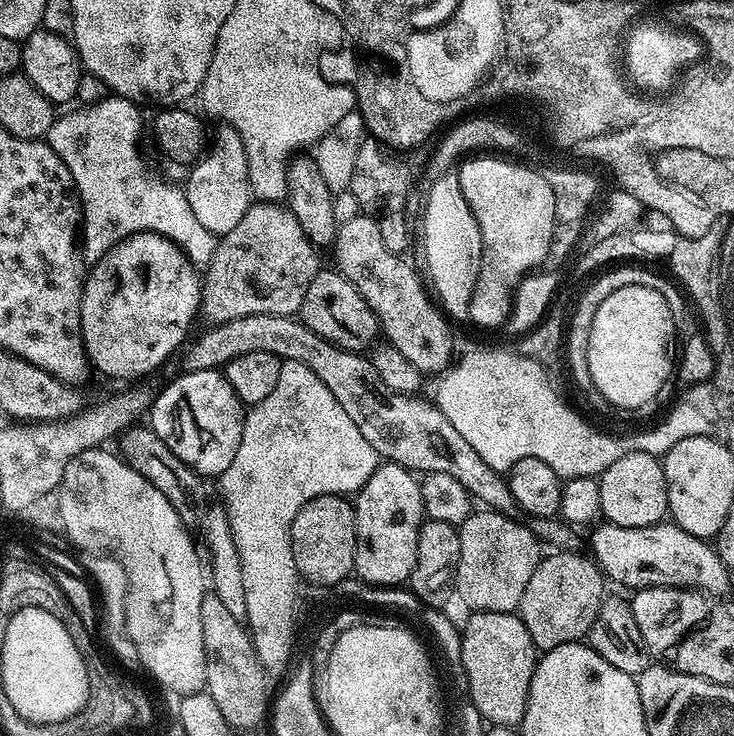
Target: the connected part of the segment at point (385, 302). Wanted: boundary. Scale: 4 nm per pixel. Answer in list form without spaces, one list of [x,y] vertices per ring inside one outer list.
[[[367,214],[350,218],[350,222],[337,227],[335,248],[338,270],[355,286],[358,294],[366,298],[380,322],[387,343],[394,345],[398,354],[402,354],[402,358],[406,358],[406,362],[410,362],[422,374],[443,373],[453,359],[449,321],[430,295],[426,284],[424,289],[419,274],[403,260],[405,257],[386,250],[380,221]]]

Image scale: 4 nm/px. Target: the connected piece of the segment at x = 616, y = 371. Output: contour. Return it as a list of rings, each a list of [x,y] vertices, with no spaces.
[[[626,286],[622,290],[614,290],[614,294],[610,294],[610,298],[598,306],[598,314],[594,314],[594,322],[590,326],[588,369],[593,389],[597,393],[600,391],[616,408],[640,408],[650,403],[674,372],[673,361],[668,361],[672,326],[674,313],[670,306],[666,306],[658,290],[646,290],[646,286]]]

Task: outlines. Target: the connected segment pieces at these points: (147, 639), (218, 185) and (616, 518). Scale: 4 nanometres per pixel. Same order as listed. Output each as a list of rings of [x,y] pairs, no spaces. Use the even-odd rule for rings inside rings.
[[[103,447],[82,450],[82,454],[69,464],[68,473],[64,475],[63,495],[60,496],[60,508],[63,508],[65,523],[68,524],[71,532],[71,543],[73,545],[81,544],[82,547],[88,548],[91,544],[97,544],[100,548],[106,548],[110,552],[104,552],[100,556],[100,582],[104,594],[102,606],[110,613],[110,642],[124,650],[128,644],[138,646],[139,652],[144,652],[145,668],[152,668],[153,674],[160,676],[163,683],[168,684],[171,688],[180,690],[200,690],[206,685],[206,654],[204,653],[204,627],[202,626],[202,598],[206,591],[206,568],[202,563],[202,556],[198,550],[197,541],[188,537],[189,530],[186,524],[180,520],[178,513],[175,512],[170,502],[166,500],[161,490],[155,489],[142,474],[138,474],[130,465],[126,464],[115,451],[104,452]]]
[[[220,126],[213,136],[211,133],[206,151],[191,165],[190,171],[192,173],[188,176],[188,184],[183,185],[190,210],[194,210],[195,217],[206,230],[217,238],[222,238],[230,230],[234,230],[238,222],[242,222],[246,210],[254,203],[246,166],[246,146],[242,146],[238,130]]]
[[[627,452],[599,477],[603,519],[609,524],[641,528],[661,523],[669,515],[666,468],[657,457],[645,452]]]

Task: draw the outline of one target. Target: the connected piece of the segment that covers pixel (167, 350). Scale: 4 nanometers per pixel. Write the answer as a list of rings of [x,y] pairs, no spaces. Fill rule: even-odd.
[[[136,232],[91,265],[80,303],[84,354],[89,365],[116,380],[136,380],[168,359],[169,363],[177,349],[189,339],[192,319],[202,308],[202,276],[195,271],[199,272],[183,250],[157,232]]]

